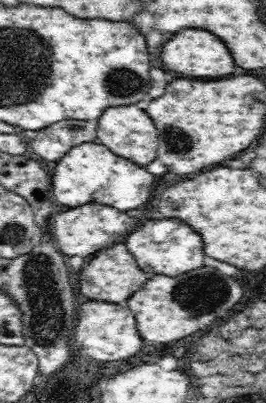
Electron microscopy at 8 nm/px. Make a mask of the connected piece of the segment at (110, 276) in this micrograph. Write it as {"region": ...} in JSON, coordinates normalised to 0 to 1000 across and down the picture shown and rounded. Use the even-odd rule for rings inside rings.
{"region":[[[436,605],[406,620],[376,620],[331,660],[301,680],[301,715],[323,739],[346,744],[398,744],[398,749],[466,749],[481,744],[511,720],[526,720],[549,705],[556,685],[526,670],[496,630],[466,605]]]}

